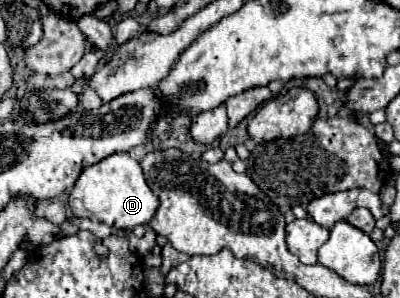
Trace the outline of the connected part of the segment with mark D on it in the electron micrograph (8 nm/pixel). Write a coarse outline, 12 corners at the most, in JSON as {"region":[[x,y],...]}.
{"region":[[112,154],[84,168],[72,216],[122,230],[148,224],[158,198],[138,160]]}

